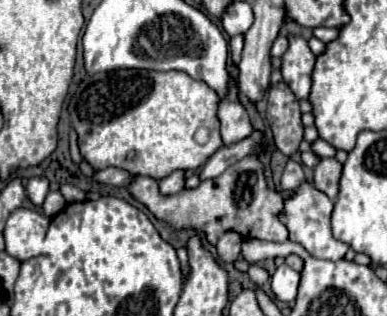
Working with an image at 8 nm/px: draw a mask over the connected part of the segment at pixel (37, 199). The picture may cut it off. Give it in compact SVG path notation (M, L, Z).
M31 177L27 181L27 197L33 205L43 205L45 195L49 193L49 181L45 177Z

